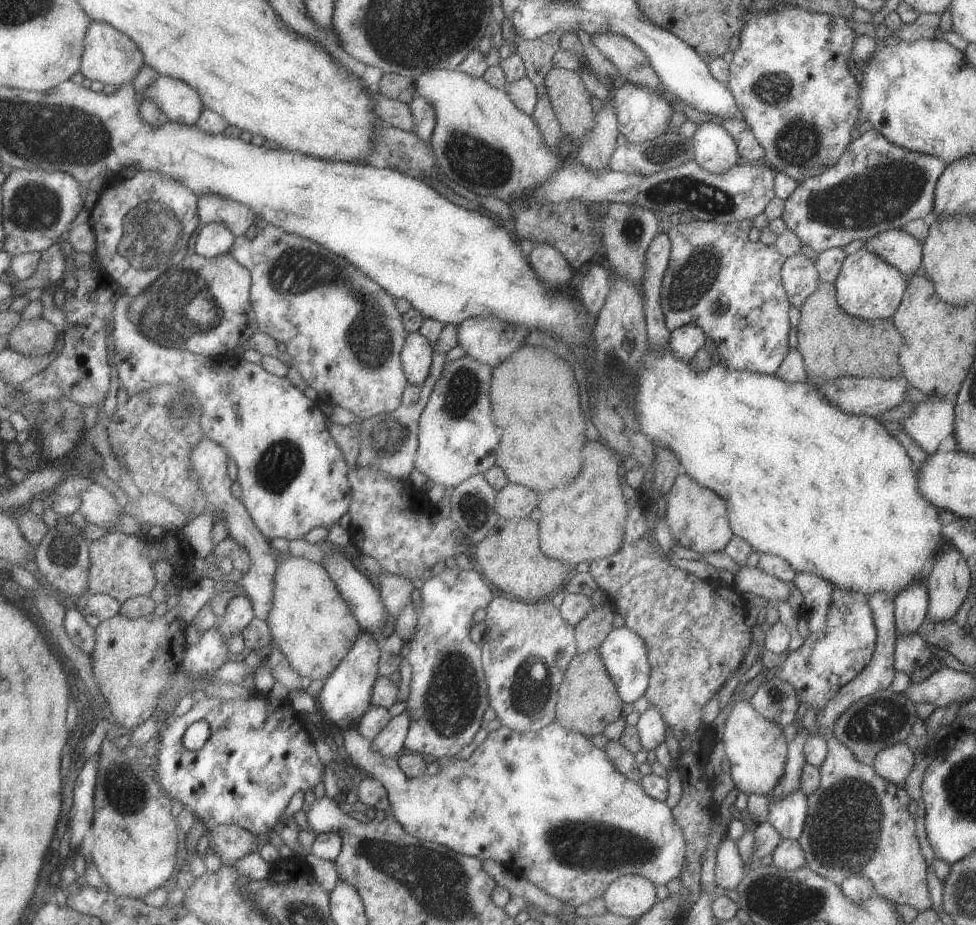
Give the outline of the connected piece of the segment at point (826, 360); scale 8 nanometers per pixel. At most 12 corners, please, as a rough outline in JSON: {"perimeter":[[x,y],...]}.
{"perimeter":[[819,282],[801,304],[808,378],[893,378],[904,337],[861,320]]}

